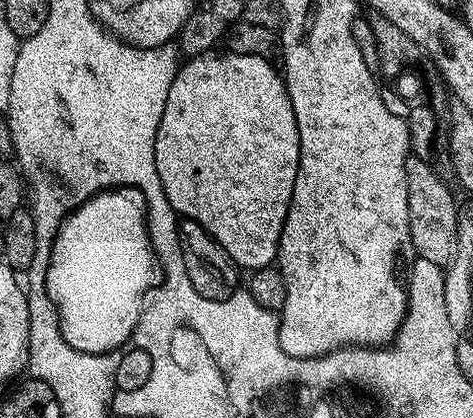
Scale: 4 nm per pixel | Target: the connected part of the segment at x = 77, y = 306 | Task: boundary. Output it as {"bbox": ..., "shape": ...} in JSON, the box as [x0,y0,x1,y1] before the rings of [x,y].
{"bbox":[46,188,160,354],"shape":[[[103,188],[100,193],[92,195],[88,201],[70,211],[54,237],[46,273],[46,294],[60,315],[59,324],[64,340],[82,353],[100,354],[123,347],[141,318],[148,295],[160,278],[160,263],[150,242],[144,196],[135,193],[134,198],[126,198],[126,194],[127,191],[122,188]]]}

